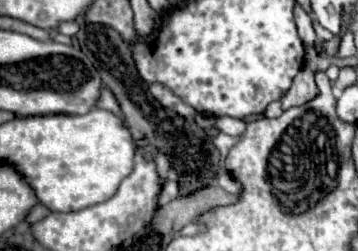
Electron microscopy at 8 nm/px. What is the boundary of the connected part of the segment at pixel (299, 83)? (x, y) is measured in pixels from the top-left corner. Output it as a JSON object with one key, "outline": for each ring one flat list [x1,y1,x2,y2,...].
{"outline":[[302,68,298,76,294,78,294,84,290,86,288,94,282,98,282,110,294,108,294,106,304,106,310,100,318,96,318,86,314,80,314,72,310,68]]}

